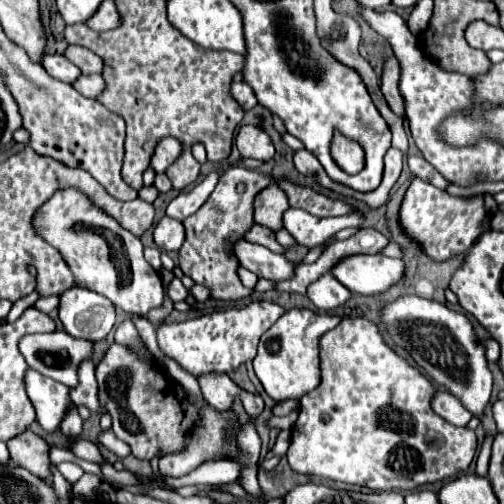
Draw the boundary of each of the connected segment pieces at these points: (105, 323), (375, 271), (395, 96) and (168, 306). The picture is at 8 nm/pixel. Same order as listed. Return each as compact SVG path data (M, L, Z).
M69 288L59 294L59 318L71 336L103 340L115 326L115 308L93 290Z
M353 254L341 258L331 274L353 294L377 294L395 286L403 276L403 262L381 254Z
M389 58L385 62L385 70L383 70L383 78L381 78L381 92L389 104L389 108L403 116L405 110L403 110L403 100L401 100L401 94L399 94L399 64L397 64L397 58Z
M165 296L165 306L161 306L161 308L155 308L153 312L149 312L149 322L155 326L155 328L159 328L159 324L167 318L167 314L173 310L173 304L167 300L167 296Z

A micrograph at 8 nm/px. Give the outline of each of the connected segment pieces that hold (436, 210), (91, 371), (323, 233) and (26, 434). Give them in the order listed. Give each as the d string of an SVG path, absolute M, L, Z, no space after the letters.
M413 178L399 208L401 230L411 240L415 240L419 244L421 254L431 258L433 262L445 262L469 250L477 240L477 236L483 232L485 218L487 218L487 210L481 194L473 198L451 196L449 192L443 192L421 178Z
M83 360L79 364L77 370L79 376L79 384L75 388L69 390L71 402L75 402L77 406L87 406L93 412L103 412L103 408L99 406L97 400L97 380L95 380L95 364L91 360Z
M289 208L283 214L283 228L303 246L315 248L329 240L343 228L357 228L364 220L361 214L347 214L341 218L317 218L305 210Z
M23 430L21 434L13 436L13 440L7 442L7 448L9 448L13 464L29 468L29 472L33 472L35 476L41 476L43 480L51 476L49 444L37 434L33 434L31 430Z

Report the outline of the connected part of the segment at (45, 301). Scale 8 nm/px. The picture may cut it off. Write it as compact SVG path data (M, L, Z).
M41 296L33 306L35 306L37 310L41 310L41 312L49 314L51 310L55 310L55 308L57 308L57 296Z

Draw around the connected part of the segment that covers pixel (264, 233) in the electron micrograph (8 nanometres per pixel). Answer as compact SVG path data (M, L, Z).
M253 224L253 226L251 226L251 230L247 230L243 238L245 238L245 240L249 240L249 242L255 242L255 244L261 244L261 246L269 248L271 252L277 252L277 254L281 254L281 252L283 252L283 246L279 246L279 244L277 244L277 240L273 238L273 232L271 232L269 228L265 228L265 226Z

